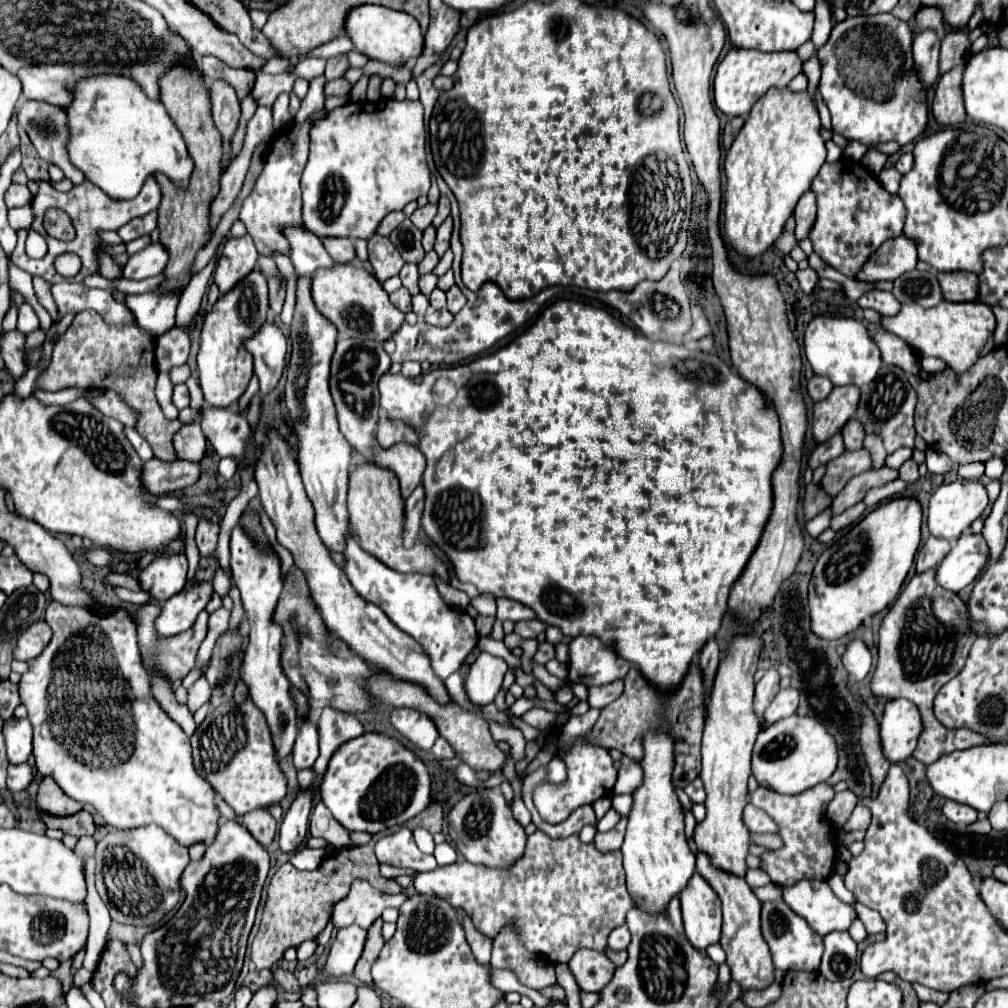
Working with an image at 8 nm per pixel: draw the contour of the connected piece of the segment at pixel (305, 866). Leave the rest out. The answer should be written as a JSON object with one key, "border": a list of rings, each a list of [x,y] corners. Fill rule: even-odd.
{"border":[[[304,847],[291,855],[289,862],[299,871],[313,871],[317,869],[325,858],[323,849]]]}

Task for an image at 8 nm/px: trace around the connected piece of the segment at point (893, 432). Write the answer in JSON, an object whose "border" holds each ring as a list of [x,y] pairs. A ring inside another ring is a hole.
{"border":[[[883,366],[879,370],[875,382],[869,382],[861,390],[861,400],[855,410],[855,420],[859,420],[865,428],[865,434],[877,434],[883,440],[887,454],[895,452],[897,448],[913,448],[915,428],[913,428],[913,410],[915,410],[915,390],[907,382],[907,374],[897,366]]]}

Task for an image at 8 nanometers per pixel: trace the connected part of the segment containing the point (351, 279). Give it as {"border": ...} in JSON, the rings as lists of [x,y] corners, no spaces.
{"border":[[[351,262],[335,264],[331,270],[317,270],[311,276],[311,296],[317,310],[331,320],[343,338],[371,338],[385,342],[405,318],[405,314],[389,302],[389,294],[383,290],[377,278]]]}

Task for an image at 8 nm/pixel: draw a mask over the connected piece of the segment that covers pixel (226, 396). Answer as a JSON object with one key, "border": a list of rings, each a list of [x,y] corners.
{"border":[[[251,272],[231,292],[221,296],[205,316],[197,354],[197,370],[205,402],[209,406],[227,408],[247,390],[247,384],[253,376],[253,356],[243,348],[243,340],[261,328],[261,324],[267,320],[267,312],[267,280],[259,272]]]}

